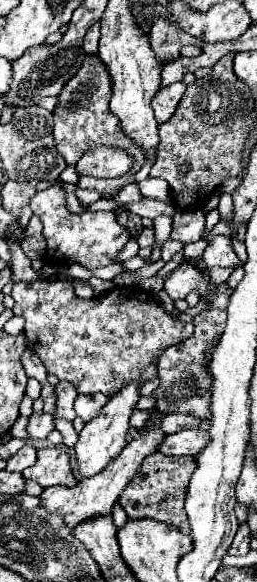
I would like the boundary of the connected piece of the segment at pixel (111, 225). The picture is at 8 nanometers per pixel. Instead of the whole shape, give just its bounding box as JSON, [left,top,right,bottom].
[31,186,129,270]

